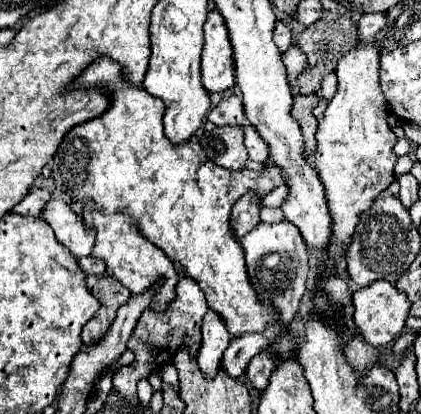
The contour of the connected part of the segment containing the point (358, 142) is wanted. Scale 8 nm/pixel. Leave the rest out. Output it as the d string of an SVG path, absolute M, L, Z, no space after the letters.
M358 43L352 53L346 53L338 61L338 91L328 103L316 133L318 147L314 151L314 167L324 183L328 211L332 219L332 235L324 249L326 261L320 269L320 277L314 279L312 289L334 301L334 305L338 305L342 311L352 307L352 295L348 291L350 273L346 263L346 251L352 241L352 233L360 223L360 215L368 211L374 199L394 181L392 171L398 159L392 153L392 147L396 145L398 137L386 123L388 111L378 83L378 59L380 53L376 45Z

